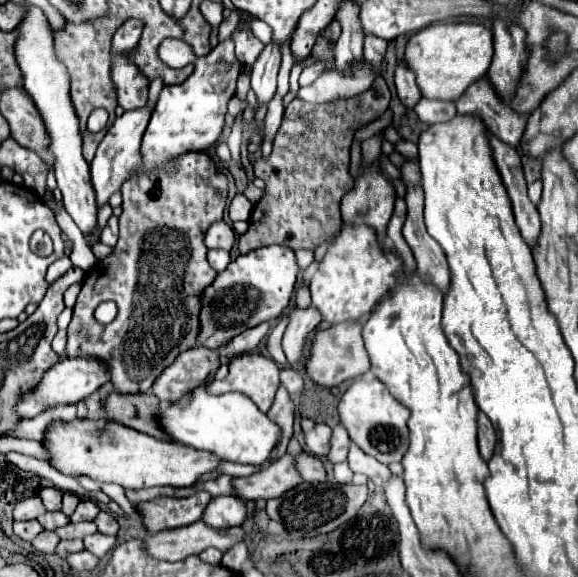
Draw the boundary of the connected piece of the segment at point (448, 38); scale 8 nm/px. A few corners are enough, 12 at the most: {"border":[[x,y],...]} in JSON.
{"border":[[432,23],[404,65],[426,99],[456,101],[492,63],[480,23]]}

